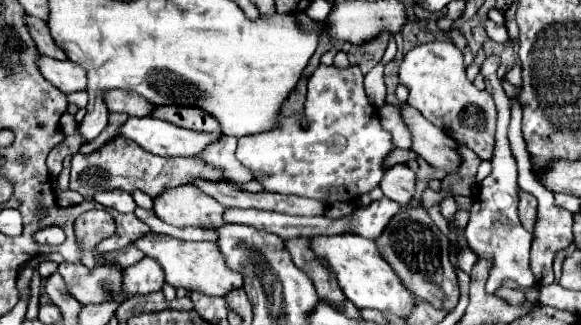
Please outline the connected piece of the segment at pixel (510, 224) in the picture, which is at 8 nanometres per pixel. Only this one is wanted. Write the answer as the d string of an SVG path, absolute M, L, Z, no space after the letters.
M488 56L482 64L480 74L486 78L486 90L494 96L496 108L498 108L498 130L496 130L496 148L494 148L494 158L492 158L492 174L482 180L480 192L478 192L478 202L472 204L470 210L470 222L466 226L466 240L470 248L480 256L480 258L492 258L494 268L490 272L490 278L486 282L486 292L494 294L504 280L514 280L518 282L524 290L536 288L538 284L534 282L534 274L528 264L530 256L530 244L532 236L522 228L520 218L518 218L518 182L516 182L516 160L510 152L508 144L508 122L510 122L510 108L508 108L508 96L502 90L502 80L498 78L496 70L500 66L498 56Z

